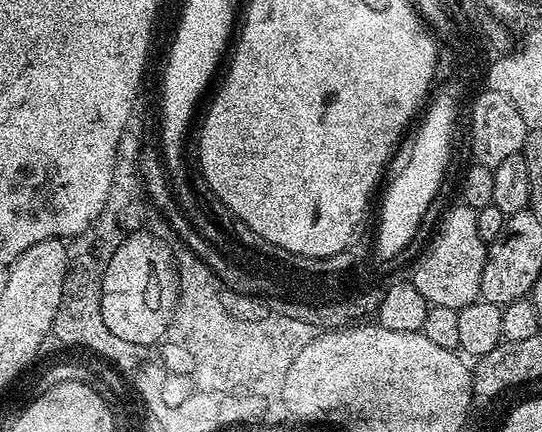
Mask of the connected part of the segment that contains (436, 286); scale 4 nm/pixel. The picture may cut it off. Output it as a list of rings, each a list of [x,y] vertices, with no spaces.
[[[457,203],[444,213],[432,242],[424,249],[424,254],[412,265],[410,280],[412,285],[428,301],[429,306],[461,309],[478,300],[482,267],[486,263],[488,245],[480,238],[480,225],[476,222],[477,210],[469,205]]]

